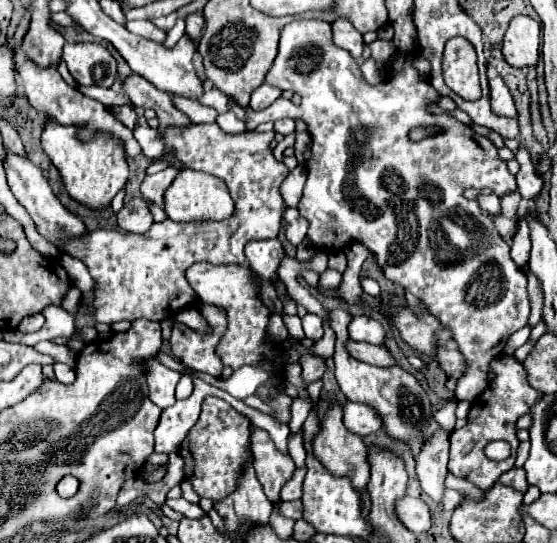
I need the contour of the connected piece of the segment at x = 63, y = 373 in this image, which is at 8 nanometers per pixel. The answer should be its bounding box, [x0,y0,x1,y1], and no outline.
[54,362,74,384]

